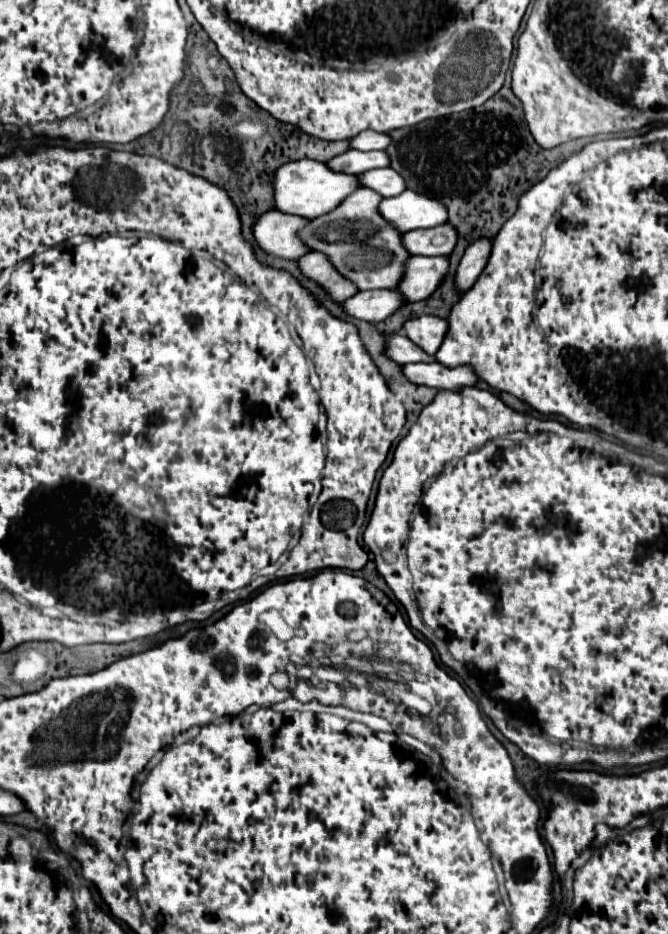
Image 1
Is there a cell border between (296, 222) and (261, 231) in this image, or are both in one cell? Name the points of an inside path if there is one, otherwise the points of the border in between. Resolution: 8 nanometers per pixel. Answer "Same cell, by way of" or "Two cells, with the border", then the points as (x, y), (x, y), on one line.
Same cell, by way of (278, 232)

